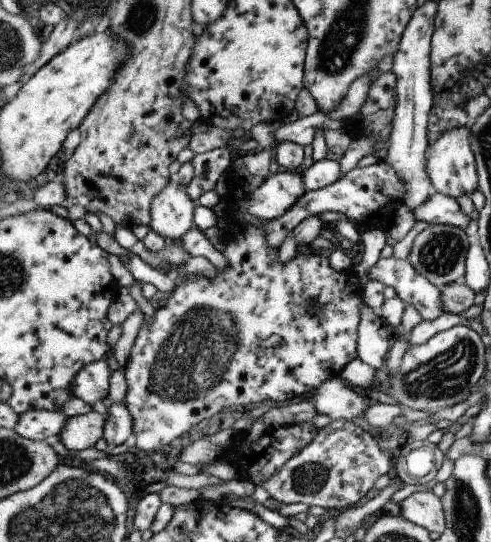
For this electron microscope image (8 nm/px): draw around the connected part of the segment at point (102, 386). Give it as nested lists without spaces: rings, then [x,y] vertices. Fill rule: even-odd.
[[[106,360],[92,362],[76,375],[72,395],[89,405],[99,400],[108,404],[111,375],[111,367]]]

